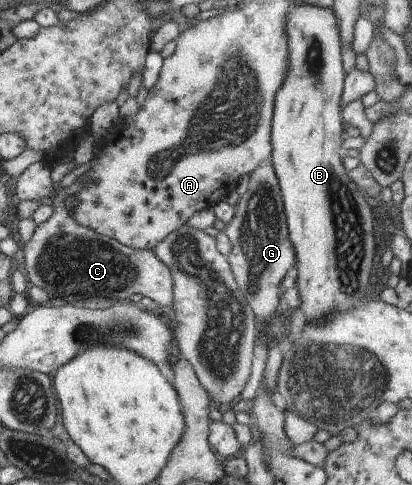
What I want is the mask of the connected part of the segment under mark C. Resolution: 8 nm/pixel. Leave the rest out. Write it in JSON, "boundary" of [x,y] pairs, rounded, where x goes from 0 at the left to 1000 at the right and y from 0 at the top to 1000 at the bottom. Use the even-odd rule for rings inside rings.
{"boundary":[[[206,359],[187,365],[167,384],[141,394],[126,408],[131,437],[117,454],[85,464],[83,478],[53,505],[53,536],[68,563],[68,581],[100,594],[119,614],[150,614],[163,625],[204,619],[214,610],[257,610],[289,621],[316,616],[320,606],[364,614],[383,629],[415,631],[415,565],[369,515],[323,513],[282,499],[231,474],[182,458],[153,427],[165,400],[223,379]]]}

